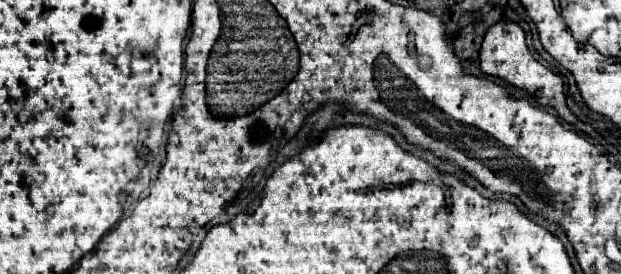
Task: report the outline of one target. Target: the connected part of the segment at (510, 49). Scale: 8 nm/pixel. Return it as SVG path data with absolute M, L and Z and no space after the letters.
M498 21L494 23L488 33L484 35L484 43L482 43L482 49L480 49L480 69L482 73L486 75L494 75L494 77L500 77L504 79L506 83L518 87L518 89L524 89L526 93L530 95L536 95L538 93L538 101L542 105L552 105L556 107L558 115L562 115L562 119L568 123L572 121L572 113L570 109L566 107L566 97L564 97L564 89L562 89L562 79L552 73L550 69L542 67L530 53L528 45L526 45L526 39L524 39L524 31L518 23L514 21Z

